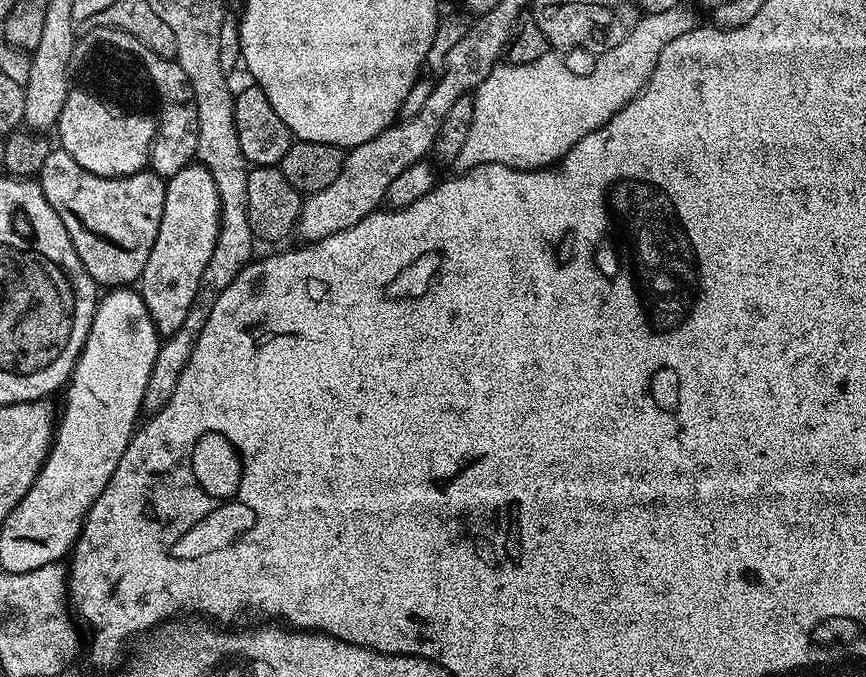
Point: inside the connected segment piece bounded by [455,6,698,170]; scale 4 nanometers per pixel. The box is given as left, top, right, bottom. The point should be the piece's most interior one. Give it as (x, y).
(527, 116)

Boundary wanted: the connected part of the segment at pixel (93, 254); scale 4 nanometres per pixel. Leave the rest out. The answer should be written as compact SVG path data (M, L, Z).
M54 150L46 162L42 162L38 179L46 194L46 202L50 202L54 214L62 218L62 226L66 226L66 234L70 234L70 242L92 281L108 290L135 285L142 270L146 270L146 258L150 258L150 250L154 250L154 238L158 238L162 206L166 202L165 177L151 170L129 176L90 174L90 170L78 166L70 154Z

